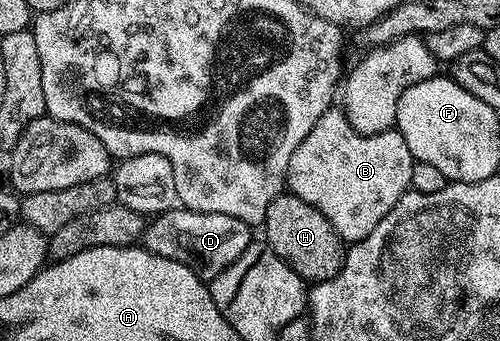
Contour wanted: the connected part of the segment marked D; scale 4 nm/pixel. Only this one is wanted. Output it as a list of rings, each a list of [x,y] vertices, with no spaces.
[[[173,207],[153,216],[145,224],[142,245],[154,255],[162,255],[166,259],[189,265],[199,277],[211,279],[230,267],[230,263],[234,263],[238,255],[242,255],[242,251],[253,244],[252,233],[253,226],[242,219],[234,219],[234,215],[195,213],[192,209]]]

